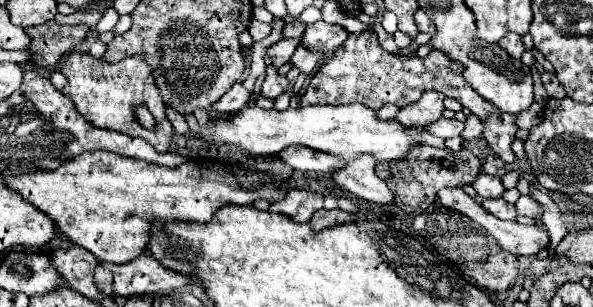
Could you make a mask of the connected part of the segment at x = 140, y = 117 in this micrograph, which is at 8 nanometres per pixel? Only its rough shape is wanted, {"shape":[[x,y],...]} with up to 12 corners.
{"shape":[[136,105],[136,121],[148,129],[156,131],[156,121],[148,107]]}

